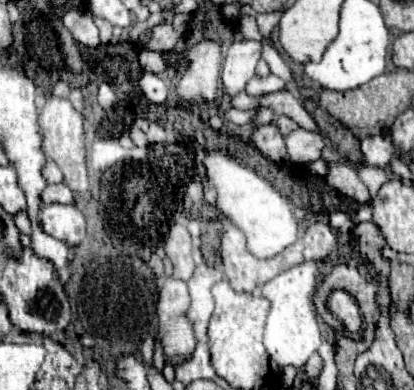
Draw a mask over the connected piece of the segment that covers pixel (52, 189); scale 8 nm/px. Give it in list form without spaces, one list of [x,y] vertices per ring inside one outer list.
[[[50,184],[42,192],[44,204],[74,204],[74,192],[66,184]]]

